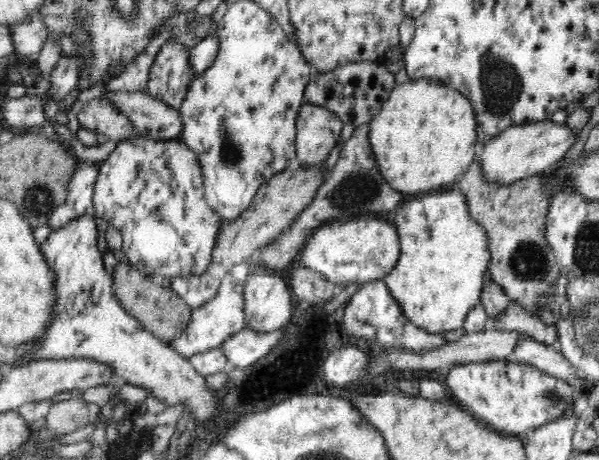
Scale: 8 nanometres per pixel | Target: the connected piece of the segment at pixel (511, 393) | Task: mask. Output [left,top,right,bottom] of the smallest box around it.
[446,360,580,437]

